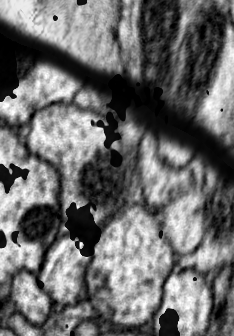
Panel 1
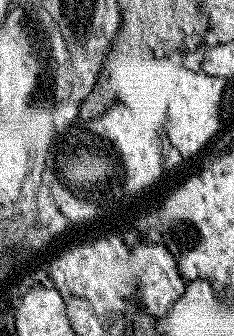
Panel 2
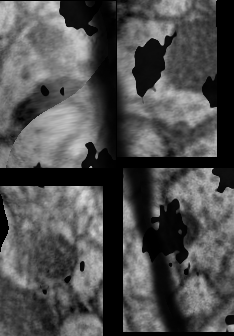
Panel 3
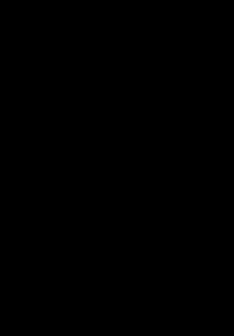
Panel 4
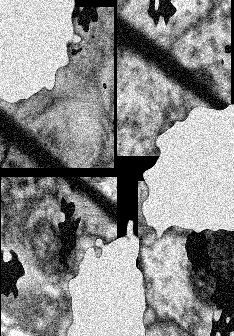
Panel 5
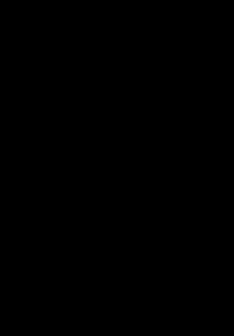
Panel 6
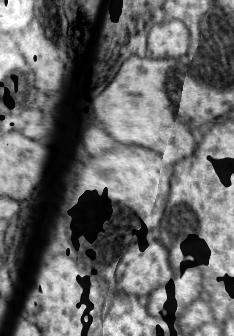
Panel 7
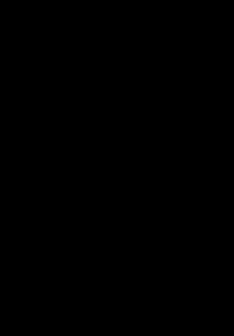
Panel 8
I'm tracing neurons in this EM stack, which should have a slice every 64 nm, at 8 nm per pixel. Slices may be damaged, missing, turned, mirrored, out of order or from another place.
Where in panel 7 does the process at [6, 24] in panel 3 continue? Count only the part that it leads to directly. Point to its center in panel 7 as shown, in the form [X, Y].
[13, 7]

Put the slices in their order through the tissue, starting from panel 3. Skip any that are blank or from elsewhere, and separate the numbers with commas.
3, 2, 5, 1, 7

